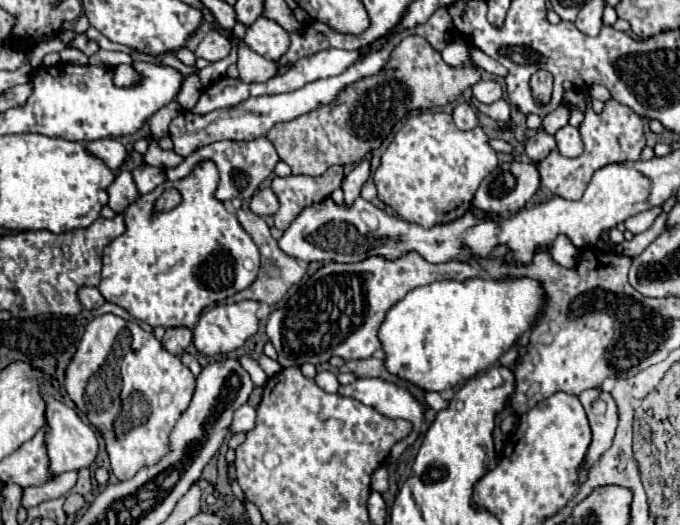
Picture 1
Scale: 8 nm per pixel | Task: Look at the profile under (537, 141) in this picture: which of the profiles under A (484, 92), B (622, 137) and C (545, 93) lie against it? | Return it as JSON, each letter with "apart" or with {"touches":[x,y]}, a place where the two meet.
{"A":"apart","B":{"touches":[546,156]},"C":"apart"}

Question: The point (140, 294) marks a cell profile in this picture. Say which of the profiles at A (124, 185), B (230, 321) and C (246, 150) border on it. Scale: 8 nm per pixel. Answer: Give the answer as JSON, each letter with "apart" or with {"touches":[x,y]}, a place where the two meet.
{"A":{"touches":[131,203]},"B":{"touches":[206,308]},"C":{"touches":[217,183]}}

